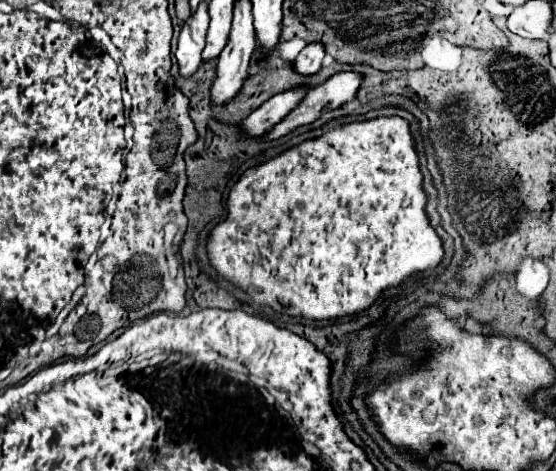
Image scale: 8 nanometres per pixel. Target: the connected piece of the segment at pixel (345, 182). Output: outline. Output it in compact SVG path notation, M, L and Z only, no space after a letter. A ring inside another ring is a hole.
M398 115L392 117L374 117L370 121L354 121L346 123L342 127L334 127L328 133L306 139L300 145L264 161L256 167L250 167L242 173L236 185L232 185L228 195L228 217L224 223L218 223L206 239L206 253L210 265L216 269L218 277L230 281L234 287L246 291L256 305L268 305L276 313L284 313L290 317L308 317L308 319L336 319L346 315L356 315L360 311L366 311L374 305L374 301L380 297L380 293L388 287L396 287L406 277L434 269L442 263L444 257L444 245L442 237L436 233L436 229L430 225L430 219L426 215L426 203L428 195L422 189L422 173L420 173L420 157L416 151L416 141L410 129L410 123ZM328 225L332 225L332 231L324 231Z

